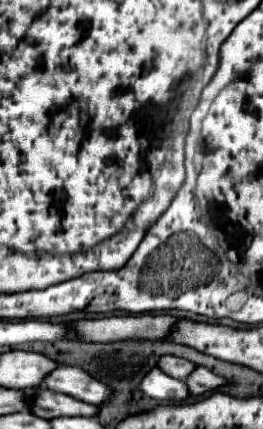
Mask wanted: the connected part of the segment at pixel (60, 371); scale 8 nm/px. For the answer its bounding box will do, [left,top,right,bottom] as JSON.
[42,366,106,404]

